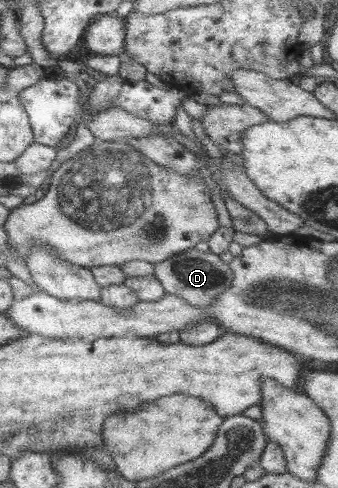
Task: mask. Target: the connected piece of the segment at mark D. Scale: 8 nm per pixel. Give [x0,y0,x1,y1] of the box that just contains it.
[153,248,233,309]

